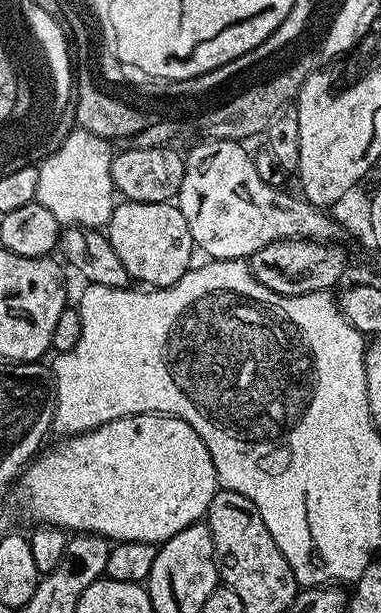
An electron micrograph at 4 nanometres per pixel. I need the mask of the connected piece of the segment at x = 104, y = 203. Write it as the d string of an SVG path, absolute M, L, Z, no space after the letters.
M79 128L49 151L38 166L37 202L63 227L84 226L102 228L109 223L116 205L114 181L110 175L110 162L115 156L111 143Z

